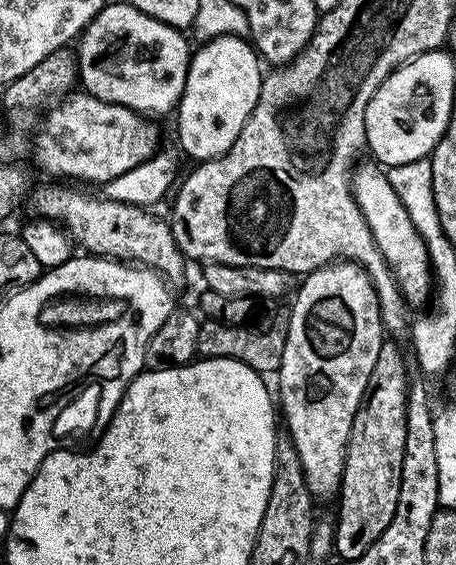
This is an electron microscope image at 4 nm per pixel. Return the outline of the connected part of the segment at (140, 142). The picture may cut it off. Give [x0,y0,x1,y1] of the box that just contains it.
[34,91,159,183]

